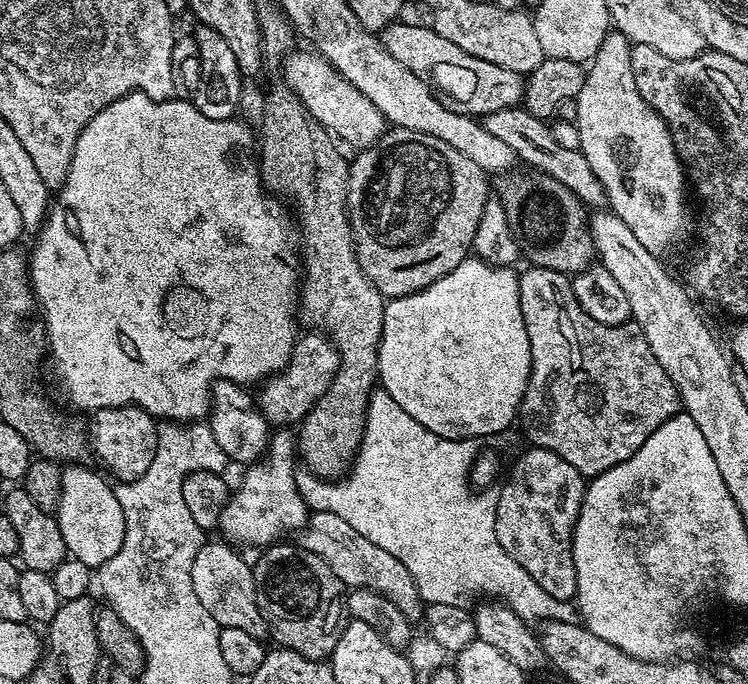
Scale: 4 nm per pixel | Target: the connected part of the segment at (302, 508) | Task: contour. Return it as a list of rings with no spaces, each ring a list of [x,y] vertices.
[[[293,427],[275,429],[270,440],[273,445],[280,444],[280,452],[269,453],[263,462],[253,463],[245,471],[241,489],[229,497],[223,510],[221,531],[238,542],[262,546],[274,541],[283,531],[299,531],[307,525],[308,507],[297,488],[294,466],[298,452],[297,431]]]

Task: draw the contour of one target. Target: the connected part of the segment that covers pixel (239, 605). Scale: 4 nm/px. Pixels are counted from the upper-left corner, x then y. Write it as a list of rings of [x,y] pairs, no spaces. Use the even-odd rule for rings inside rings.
[[[205,543],[196,555],[192,567],[194,594],[198,594],[198,602],[210,610],[221,628],[244,630],[251,636],[263,637],[266,632],[264,616],[260,612],[258,599],[258,580],[248,569],[248,564],[232,548],[224,544]]]

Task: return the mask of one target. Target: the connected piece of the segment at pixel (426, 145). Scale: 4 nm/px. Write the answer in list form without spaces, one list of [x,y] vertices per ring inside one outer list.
[[[407,130],[389,131],[379,143],[361,151],[359,155],[360,157],[357,160],[353,159],[350,164],[350,219],[354,233],[356,257],[360,259],[359,271],[368,275],[370,282],[385,298],[409,296],[415,292],[421,292],[423,288],[428,288],[446,274],[453,272],[463,260],[469,259],[476,242],[476,231],[482,222],[486,202],[490,198],[490,192],[488,192],[490,176],[489,173],[480,169],[478,162],[470,162],[470,158],[466,158],[466,154],[462,154],[462,150],[456,150],[454,146],[450,146],[450,142],[442,142],[442,138],[434,138],[430,134]]]

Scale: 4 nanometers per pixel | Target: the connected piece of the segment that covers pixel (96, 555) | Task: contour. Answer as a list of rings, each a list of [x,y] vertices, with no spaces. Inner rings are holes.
[[[72,464],[64,469],[62,498],[56,517],[69,553],[94,570],[114,558],[124,544],[125,514],[115,489],[109,487],[102,477],[82,467]]]

